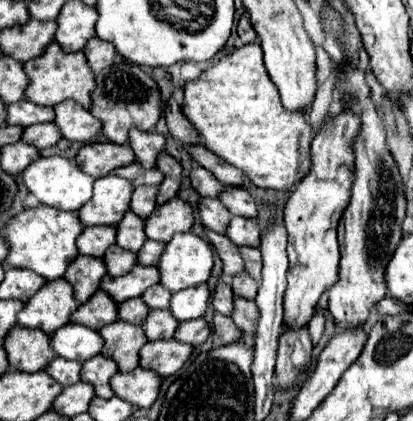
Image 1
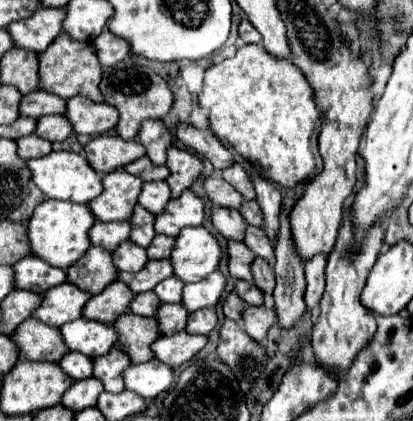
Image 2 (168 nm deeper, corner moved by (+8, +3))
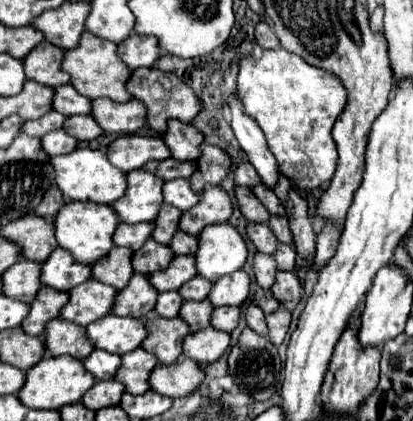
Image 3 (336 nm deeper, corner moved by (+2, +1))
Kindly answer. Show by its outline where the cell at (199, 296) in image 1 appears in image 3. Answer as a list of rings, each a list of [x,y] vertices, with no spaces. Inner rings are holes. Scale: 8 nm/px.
[[[234,271],[230,275],[224,275],[212,285],[208,293],[208,301],[214,307],[242,305],[248,293],[250,293],[250,277],[244,271]]]

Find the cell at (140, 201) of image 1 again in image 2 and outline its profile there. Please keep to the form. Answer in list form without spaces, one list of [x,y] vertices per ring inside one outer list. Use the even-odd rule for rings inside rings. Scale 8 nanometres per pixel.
[[[166,181],[144,183],[144,189],[138,197],[138,203],[152,213],[164,213],[168,201],[170,201],[170,189]]]

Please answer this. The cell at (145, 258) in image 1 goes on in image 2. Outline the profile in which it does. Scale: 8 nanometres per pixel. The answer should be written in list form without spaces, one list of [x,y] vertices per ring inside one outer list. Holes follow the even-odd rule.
[[[156,235],[152,245],[146,249],[150,259],[164,259],[168,257],[168,253],[172,253],[172,245],[176,243],[176,239],[168,237],[168,235]]]

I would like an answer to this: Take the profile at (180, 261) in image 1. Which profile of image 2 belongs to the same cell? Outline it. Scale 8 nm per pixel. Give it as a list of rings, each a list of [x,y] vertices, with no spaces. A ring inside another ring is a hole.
[[[184,227],[172,251],[174,275],[184,283],[196,283],[218,269],[222,247],[218,239],[204,227]]]

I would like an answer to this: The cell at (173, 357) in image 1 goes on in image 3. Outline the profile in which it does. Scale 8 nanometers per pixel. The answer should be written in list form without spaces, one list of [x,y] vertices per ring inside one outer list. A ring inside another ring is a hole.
[[[206,327],[198,333],[186,335],[182,341],[182,353],[186,353],[190,359],[206,365],[220,359],[220,355],[228,349],[230,335],[224,331],[216,331],[212,327]]]

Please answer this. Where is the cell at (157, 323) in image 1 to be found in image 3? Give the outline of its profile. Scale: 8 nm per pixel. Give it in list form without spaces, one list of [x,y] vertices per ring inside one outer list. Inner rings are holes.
[[[184,301],[178,317],[190,327],[190,331],[200,331],[210,325],[210,301]]]

